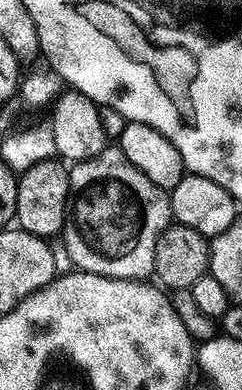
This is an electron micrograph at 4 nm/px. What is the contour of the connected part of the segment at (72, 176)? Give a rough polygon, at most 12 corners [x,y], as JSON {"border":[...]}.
{"border":[[119,147],[68,170],[64,249],[142,281],[172,202]]}

